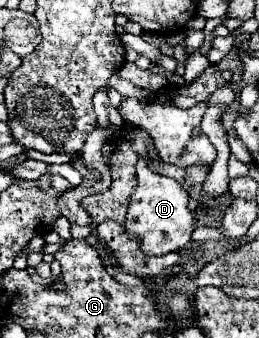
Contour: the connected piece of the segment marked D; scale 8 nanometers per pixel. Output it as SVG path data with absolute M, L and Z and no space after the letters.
M147 160L137 162L137 188L129 198L125 232L135 238L147 256L163 256L181 250L193 232L193 212L189 208L189 194L173 178L149 170Z

